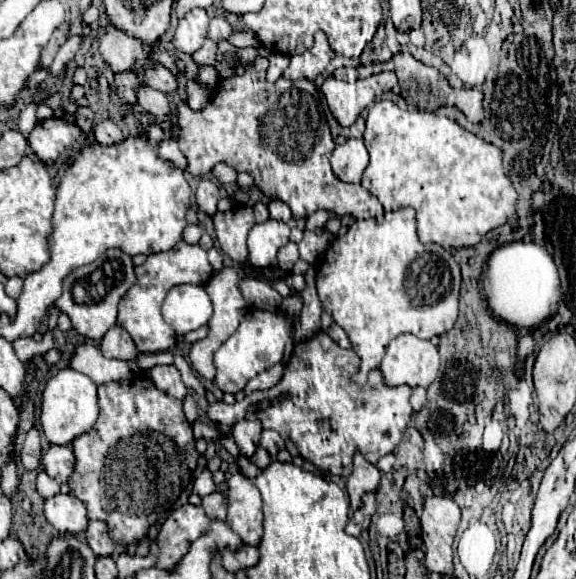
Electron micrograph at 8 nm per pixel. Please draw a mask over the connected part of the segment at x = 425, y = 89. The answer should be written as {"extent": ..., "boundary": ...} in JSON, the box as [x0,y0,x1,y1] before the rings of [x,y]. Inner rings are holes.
{"extent":[358,53,483,123],"boundary":[[[399,53],[399,55],[393,55],[391,61],[387,63],[377,63],[371,65],[360,65],[358,68],[359,78],[366,78],[373,74],[378,74],[379,71],[393,71],[397,77],[399,77],[399,85],[401,85],[401,97],[407,101],[407,105],[411,107],[417,107],[417,109],[423,109],[423,111],[435,111],[437,107],[445,107],[445,105],[455,105],[459,107],[463,113],[467,113],[467,119],[471,123],[479,123],[483,121],[483,93],[477,91],[477,89],[469,89],[473,91],[473,95],[469,95],[467,99],[461,97],[461,91],[467,91],[466,88],[455,89],[447,83],[447,79],[433,67],[427,67],[423,65],[421,61],[417,61],[413,55],[407,55],[407,53]]]}

